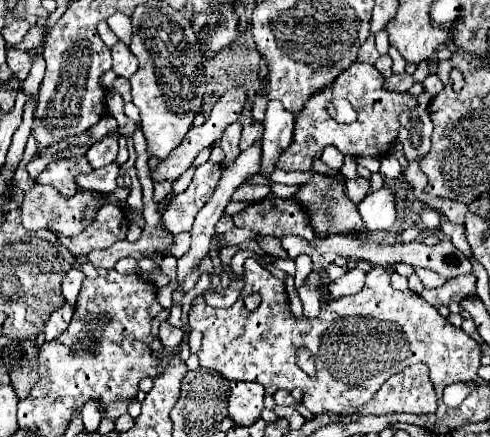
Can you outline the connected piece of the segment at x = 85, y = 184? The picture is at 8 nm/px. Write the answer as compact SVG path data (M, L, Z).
M110 164L100 170L92 170L90 174L78 174L76 184L80 192L90 190L96 194L106 194L116 188L116 178L118 178L118 166Z

